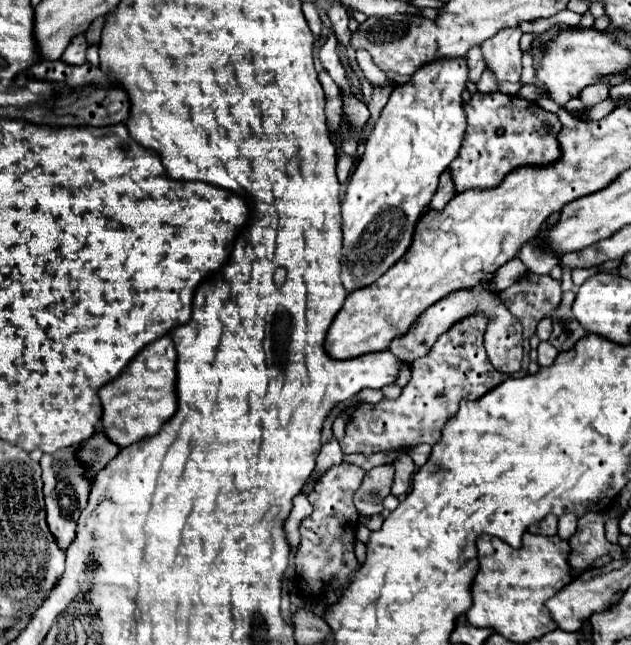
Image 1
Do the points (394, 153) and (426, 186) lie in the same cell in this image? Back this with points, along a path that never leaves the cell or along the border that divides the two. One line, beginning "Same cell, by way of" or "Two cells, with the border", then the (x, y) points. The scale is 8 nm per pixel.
Same cell, by way of (410, 176)

